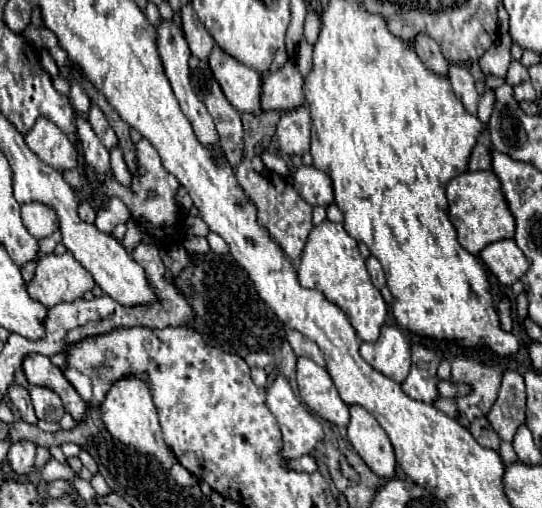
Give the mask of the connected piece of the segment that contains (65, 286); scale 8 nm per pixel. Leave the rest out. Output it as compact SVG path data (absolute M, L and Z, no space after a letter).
M70 252L62 256L48 254L38 262L28 294L42 306L52 308L82 298L94 286L96 282L90 272Z

